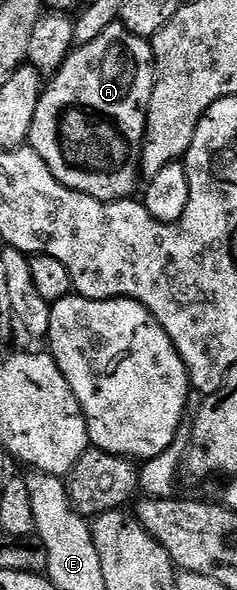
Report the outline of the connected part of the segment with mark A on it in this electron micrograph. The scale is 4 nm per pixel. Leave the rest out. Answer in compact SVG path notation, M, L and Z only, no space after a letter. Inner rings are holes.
M120 22L107 26L107 30L103 30L103 34L99 34L99 38L95 38L95 42L82 44L76 50L70 52L56 76L44 85L39 98L39 110L35 110L35 118L31 122L31 134L27 141L28 147L33 148L35 154L39 154L39 158L43 158L43 162L47 162L47 170L51 170L51 174L55 174L55 178L59 178L59 182L63 182L63 186L87 194L96 200L130 199L134 195L133 191L137 188L137 180L139 181L141 176L141 147L145 144L145 123L147 122L147 110L153 93L154 79L155 61L153 59L152 43L148 39L137 37L131 31L125 29Z

